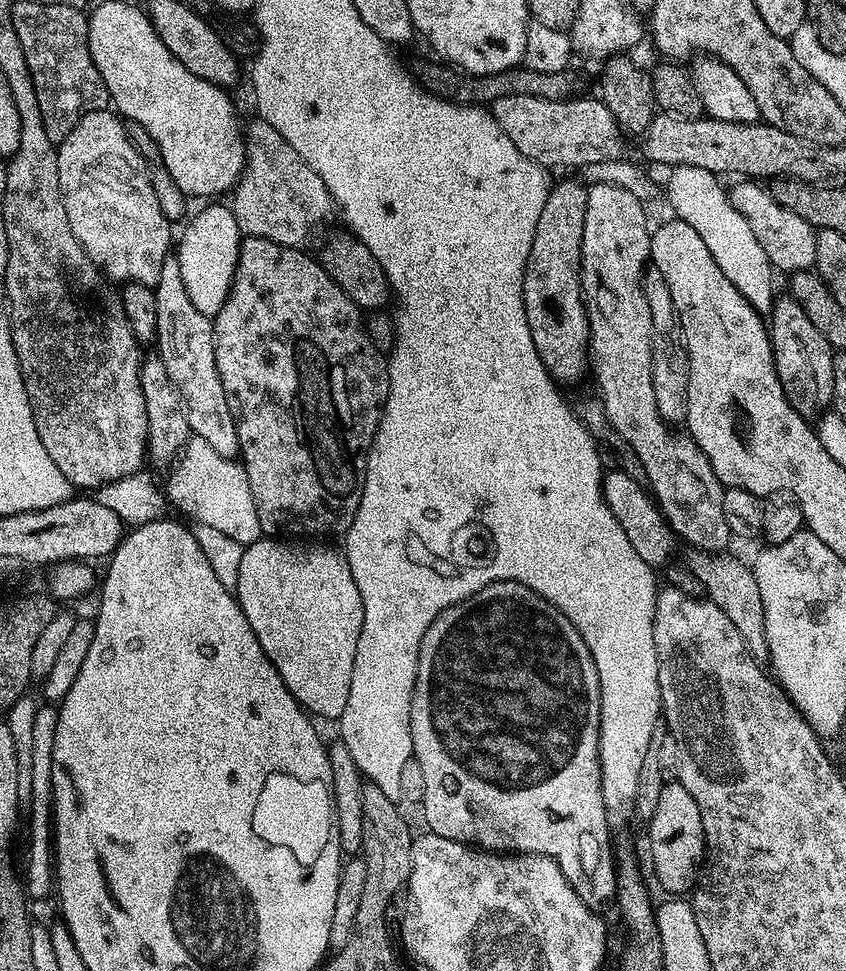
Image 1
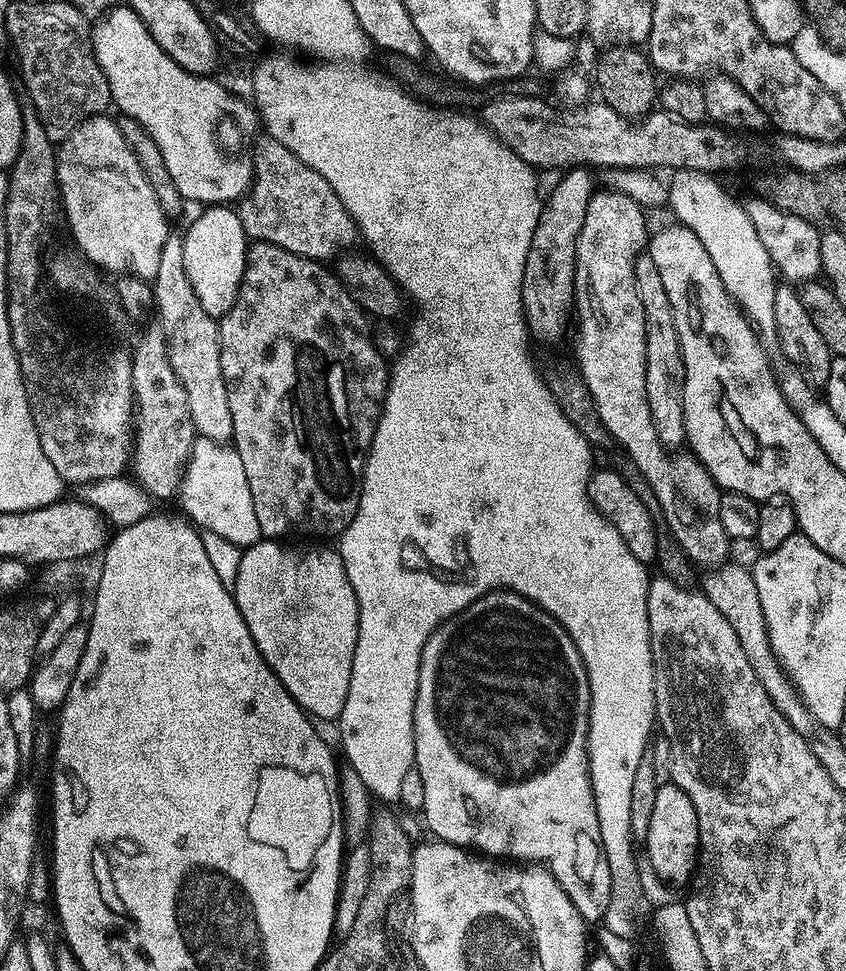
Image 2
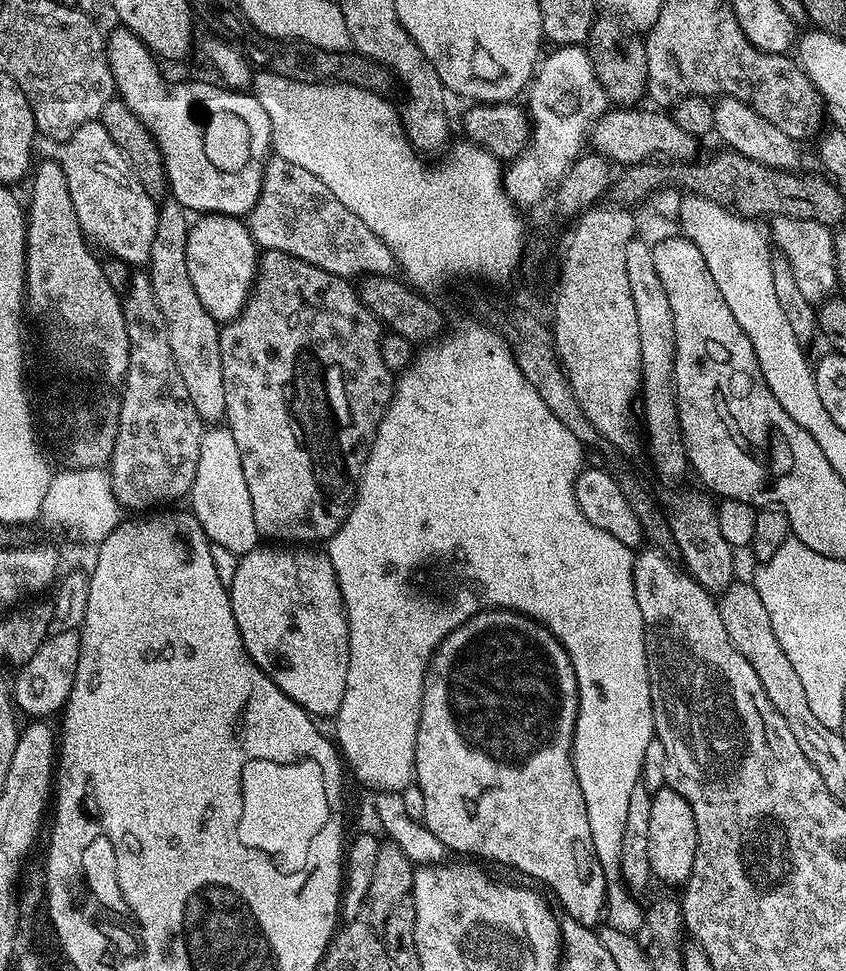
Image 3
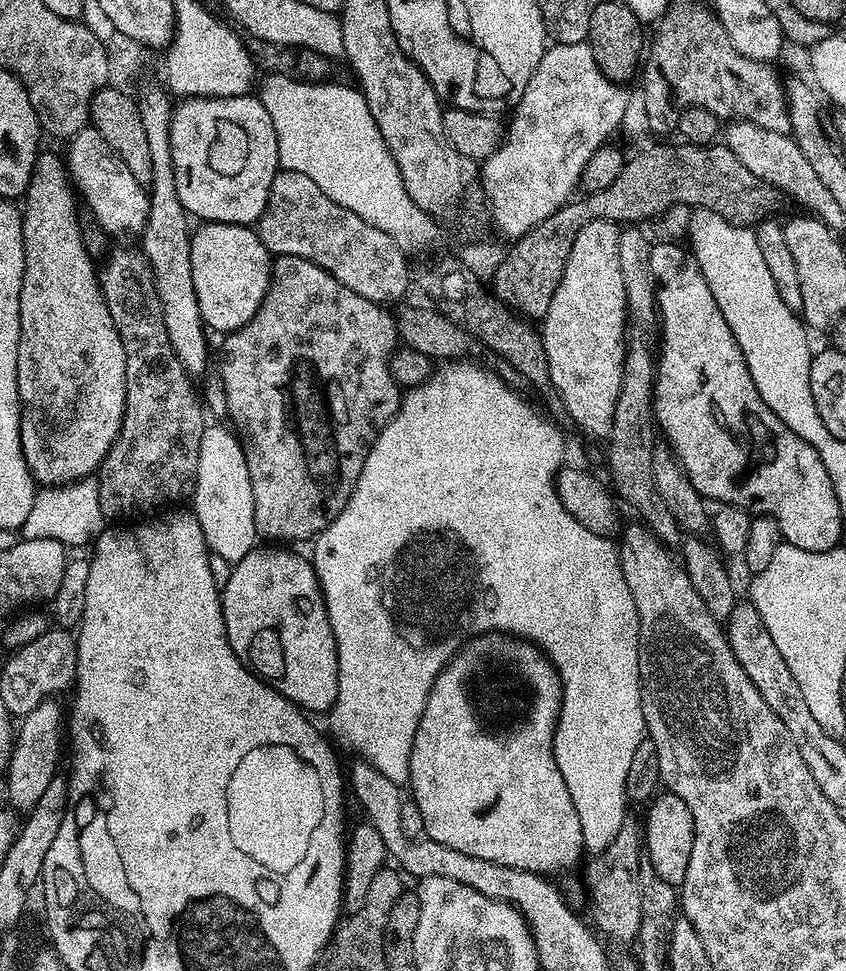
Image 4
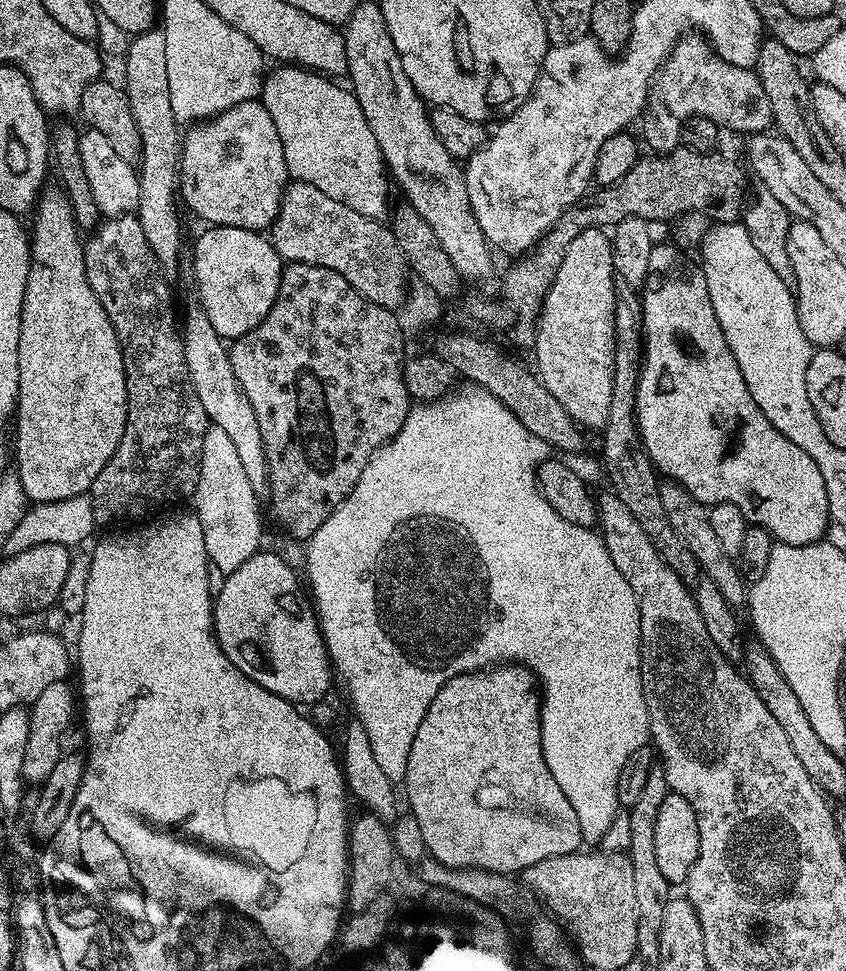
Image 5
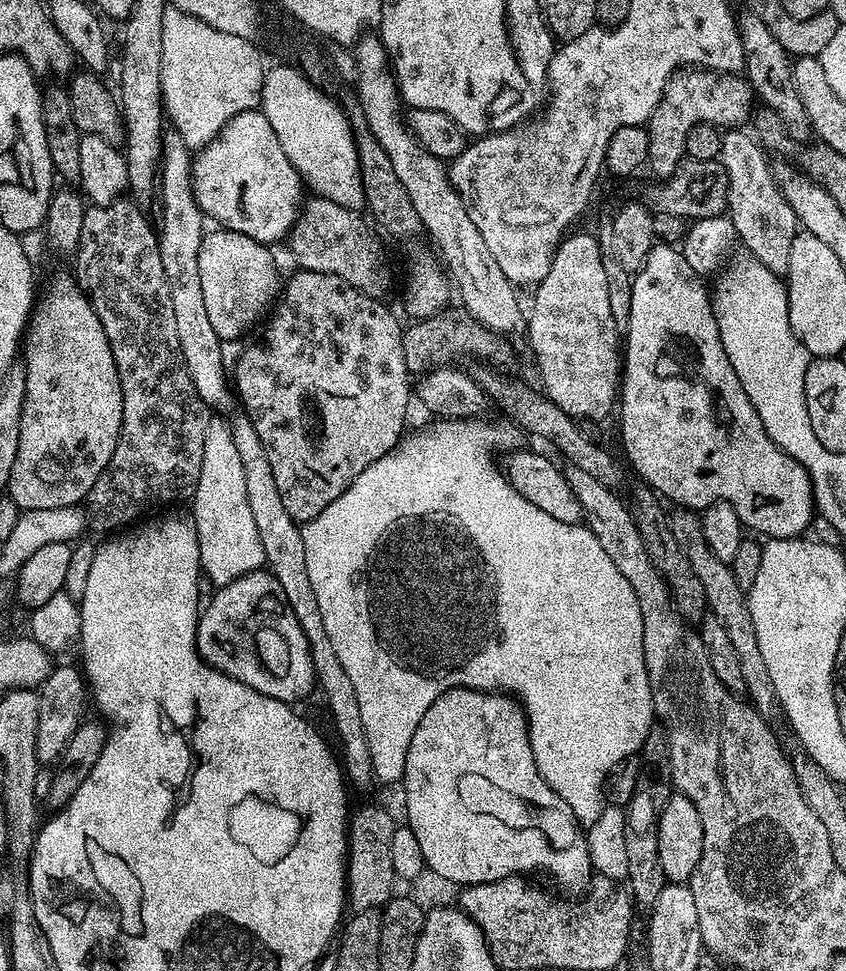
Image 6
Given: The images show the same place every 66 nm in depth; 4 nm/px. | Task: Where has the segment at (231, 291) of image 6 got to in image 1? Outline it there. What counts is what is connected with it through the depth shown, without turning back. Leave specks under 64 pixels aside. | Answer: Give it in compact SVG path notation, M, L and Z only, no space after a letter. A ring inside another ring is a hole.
M220 202L209 204L212 205L202 209L192 221L189 219L183 225L184 233L181 236L179 233L174 255L182 274L182 283L186 285L186 294L190 294L190 302L194 302L195 308L202 310L202 314L214 318L222 310L232 289L242 233L231 207L224 205L223 208Z

